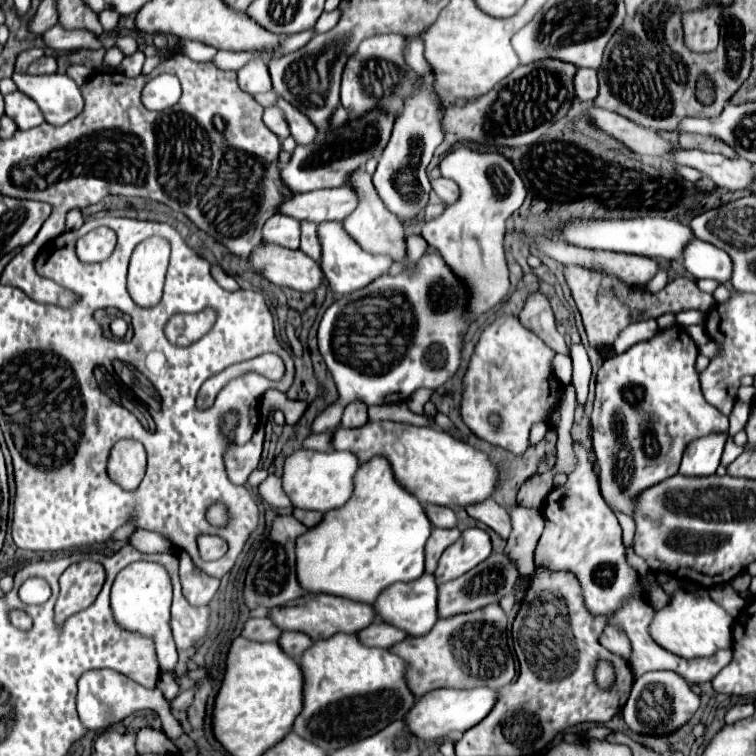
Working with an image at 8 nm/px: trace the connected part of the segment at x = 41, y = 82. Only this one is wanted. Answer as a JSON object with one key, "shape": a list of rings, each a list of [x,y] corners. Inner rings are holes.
{"shape":[[[13,74],[17,90],[31,96],[43,110],[45,122],[53,126],[63,126],[73,120],[83,110],[83,94],[73,78],[67,74]]]}

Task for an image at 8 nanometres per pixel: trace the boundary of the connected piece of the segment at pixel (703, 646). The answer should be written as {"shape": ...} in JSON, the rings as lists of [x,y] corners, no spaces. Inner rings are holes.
{"shape":[[[677,590],[671,596],[671,602],[665,608],[657,610],[655,620],[651,624],[651,636],[655,638],[655,642],[659,642],[659,646],[667,648],[669,652],[681,658],[703,658],[713,656],[717,650],[731,648],[731,626],[733,616],[723,612],[723,608],[711,600],[707,590]]]}

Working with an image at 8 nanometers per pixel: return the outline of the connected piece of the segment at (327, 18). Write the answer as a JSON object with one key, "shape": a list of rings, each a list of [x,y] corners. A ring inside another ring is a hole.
{"shape":[[[339,8],[333,10],[333,12],[323,12],[323,14],[319,16],[317,24],[315,24],[315,30],[317,30],[317,32],[327,32],[327,30],[335,28],[335,24],[339,22],[339,18],[341,18],[341,10],[339,10]]]}

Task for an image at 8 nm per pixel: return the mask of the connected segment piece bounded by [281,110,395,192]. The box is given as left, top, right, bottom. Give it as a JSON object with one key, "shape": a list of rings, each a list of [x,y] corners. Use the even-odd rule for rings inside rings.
{"shape":[[[371,110],[363,116],[349,116],[349,122],[339,128],[327,128],[317,132],[309,146],[297,146],[291,162],[281,170],[283,182],[295,192],[313,192],[323,188],[347,186],[351,176],[365,166],[369,158],[379,158],[393,130],[395,116],[385,110]]]}

